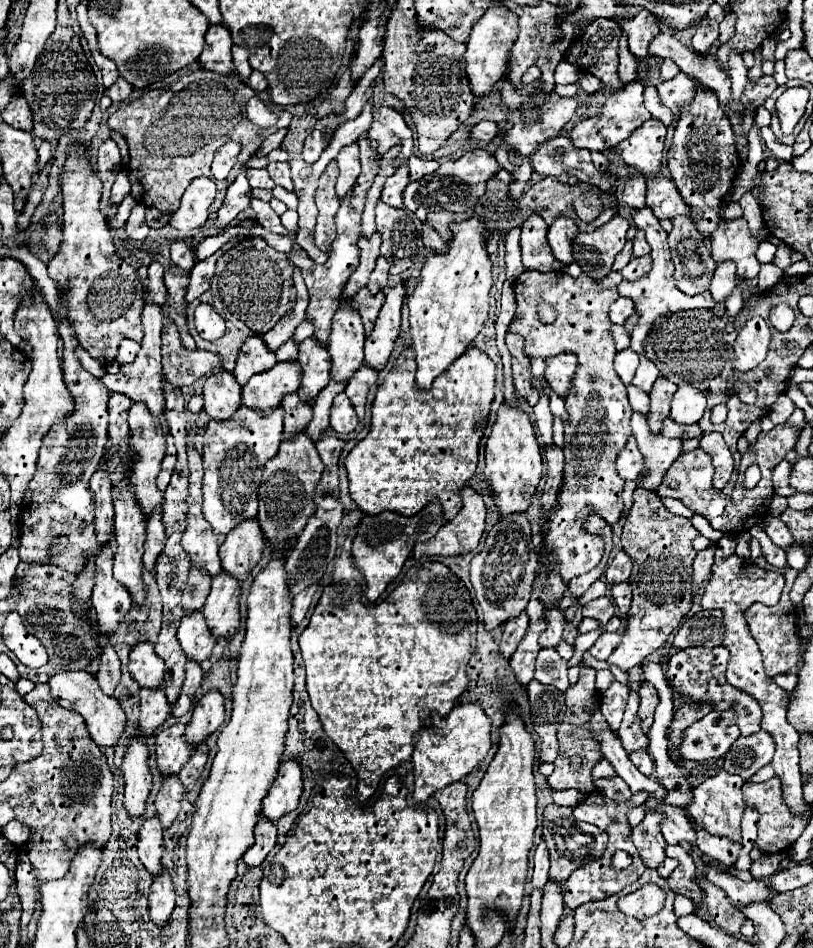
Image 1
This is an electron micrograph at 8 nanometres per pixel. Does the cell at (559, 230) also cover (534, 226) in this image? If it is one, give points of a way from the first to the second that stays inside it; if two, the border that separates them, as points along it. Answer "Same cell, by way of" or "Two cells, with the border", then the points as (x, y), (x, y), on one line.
Two cells, with the border (549, 224), (547, 232), (547, 240), (549, 246), (553, 251), (554, 257), (559, 262), (562, 262), (562, 265), (564, 265), (565, 267)

